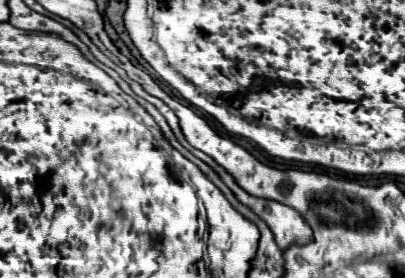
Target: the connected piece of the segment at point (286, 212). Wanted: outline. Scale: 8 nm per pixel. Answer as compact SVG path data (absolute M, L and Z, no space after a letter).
M213 161L211 167L219 169L219 177L235 193L235 197L243 205L253 209L269 225L269 229L275 235L275 241L277 241L277 245L281 249L289 247L289 243L309 243L309 239L311 239L309 225L305 221L301 221L301 215L297 211L293 211L291 207L287 207L287 205L283 205L279 201L271 201L271 199L261 199L261 197L249 195L245 189L241 189L235 183L235 179L219 163Z

